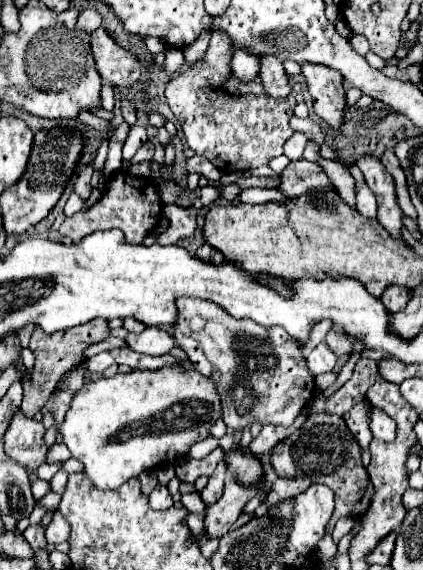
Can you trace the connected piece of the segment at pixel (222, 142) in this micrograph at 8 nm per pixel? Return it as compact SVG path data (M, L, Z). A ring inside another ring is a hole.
M212 33L210 47L206 51L204 61L190 67L166 85L168 105L170 105L174 117L178 119L178 123L184 131L186 143L198 155L204 155L208 161L212 161L218 169L228 167L228 169L220 169L222 173L248 171L248 169L268 165L274 157L282 155L282 147L284 147L286 139L294 133L288 125L288 119L290 119L290 115L294 111L294 105L296 105L294 97L292 95L286 97L286 99L268 97L262 87L259 75L248 85L239 83L232 73L231 59L232 53L230 53L228 37L224 37L224 33L216 33L216 35Z

